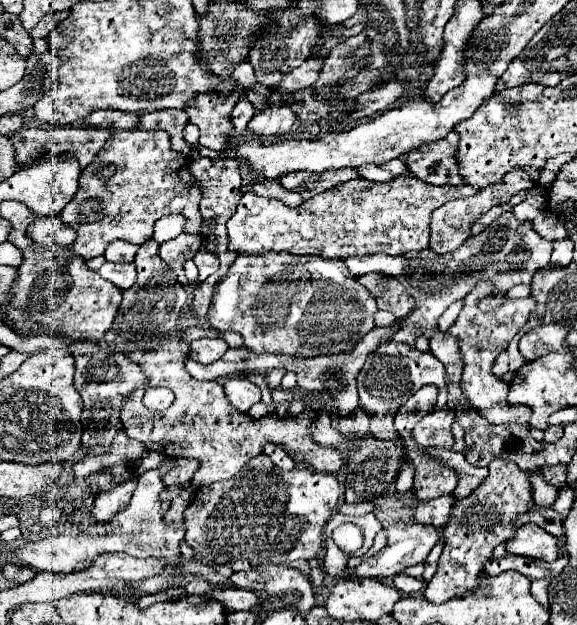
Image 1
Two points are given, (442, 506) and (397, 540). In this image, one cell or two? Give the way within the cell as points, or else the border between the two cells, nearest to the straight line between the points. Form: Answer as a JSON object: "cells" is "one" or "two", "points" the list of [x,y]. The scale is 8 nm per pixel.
{"cells":"two","points":[[412,520],[415,523],[430,525],[440,530]]}

